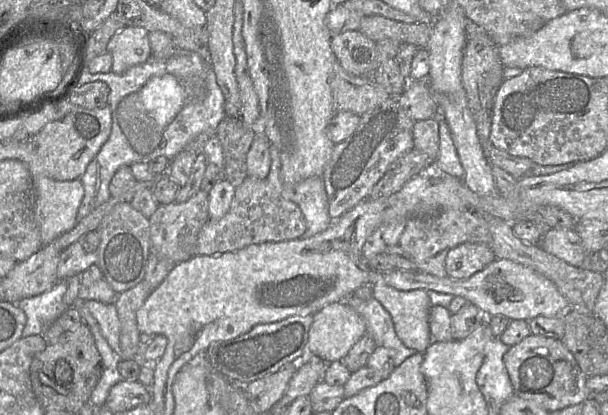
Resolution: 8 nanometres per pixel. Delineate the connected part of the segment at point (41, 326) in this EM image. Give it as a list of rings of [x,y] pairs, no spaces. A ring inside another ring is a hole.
[[[59,280],[51,289],[16,303],[26,317],[22,337],[42,335],[57,320],[68,308],[63,301],[65,292],[65,280]]]

